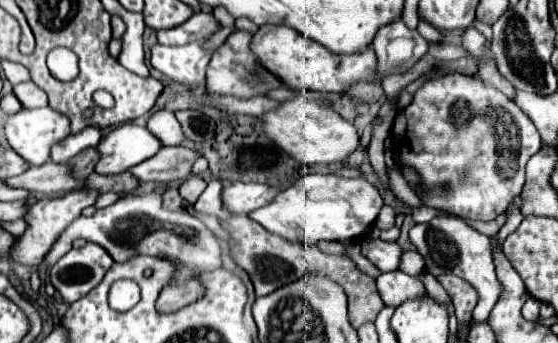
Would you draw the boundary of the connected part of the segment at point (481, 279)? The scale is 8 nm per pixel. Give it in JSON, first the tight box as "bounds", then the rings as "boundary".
{"bounds":[409,215,501,323],"boundary":[[[439,215],[435,219],[431,219],[427,225],[429,225],[429,229],[425,229],[425,235],[409,235],[411,243],[425,259],[425,269],[433,275],[451,273],[451,275],[457,275],[457,277],[469,281],[479,293],[479,303],[473,309],[473,321],[477,321],[477,323],[485,321],[501,293],[501,285],[495,275],[491,239],[481,235],[479,231],[469,227],[461,217],[455,217],[455,215]]]}

